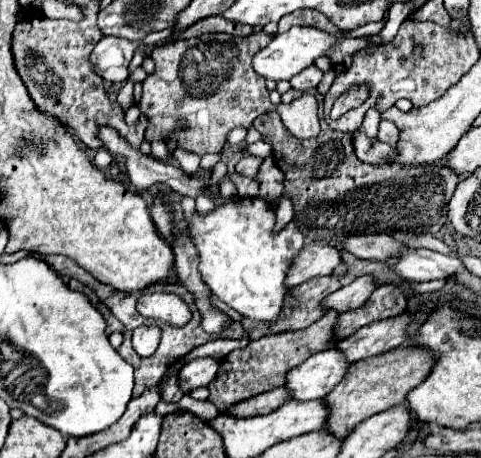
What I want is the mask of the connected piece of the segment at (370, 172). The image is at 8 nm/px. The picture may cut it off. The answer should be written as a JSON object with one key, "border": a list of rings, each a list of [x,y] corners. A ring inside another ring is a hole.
{"border":[[[320,94],[318,104],[321,131],[310,141],[294,139],[276,113],[266,113],[254,121],[262,141],[272,147],[276,165],[286,175],[282,195],[292,201],[292,221],[298,223],[304,237],[328,239],[368,233],[412,237],[438,233],[446,221],[446,207],[458,185],[458,175],[452,175],[448,167],[438,163],[424,167],[376,167],[358,161],[350,133],[338,131],[336,135],[326,123]]]}

